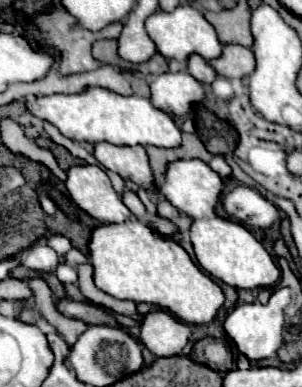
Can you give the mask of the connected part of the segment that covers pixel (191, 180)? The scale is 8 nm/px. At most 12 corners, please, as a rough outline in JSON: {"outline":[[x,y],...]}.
{"outline":[[168,163],[156,193],[192,217],[198,263],[236,289],[280,269],[244,225],[214,213],[222,175]]}

